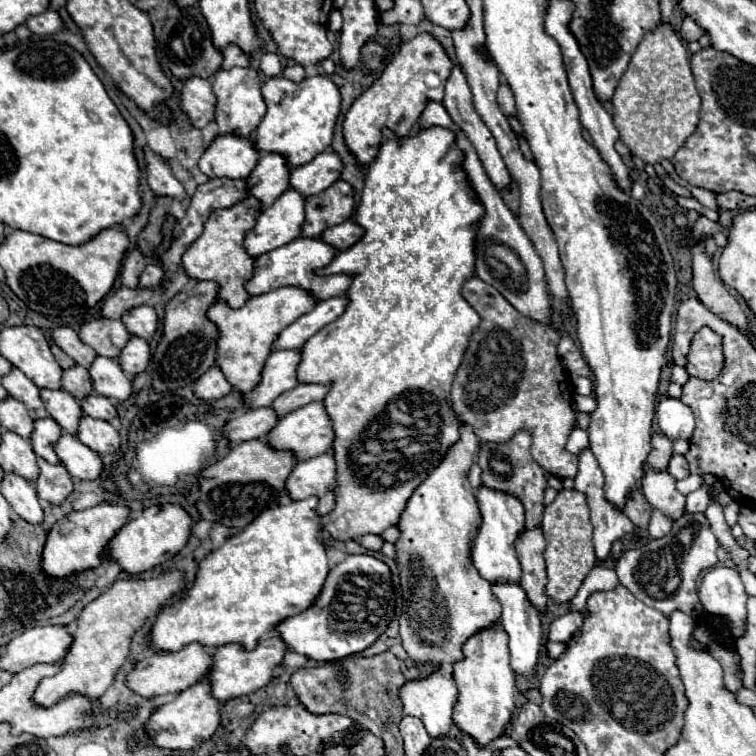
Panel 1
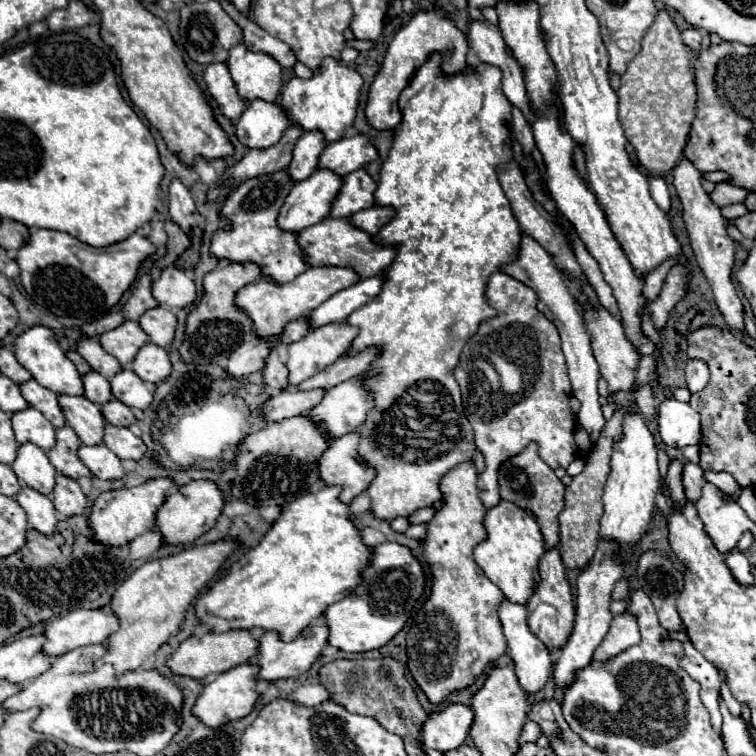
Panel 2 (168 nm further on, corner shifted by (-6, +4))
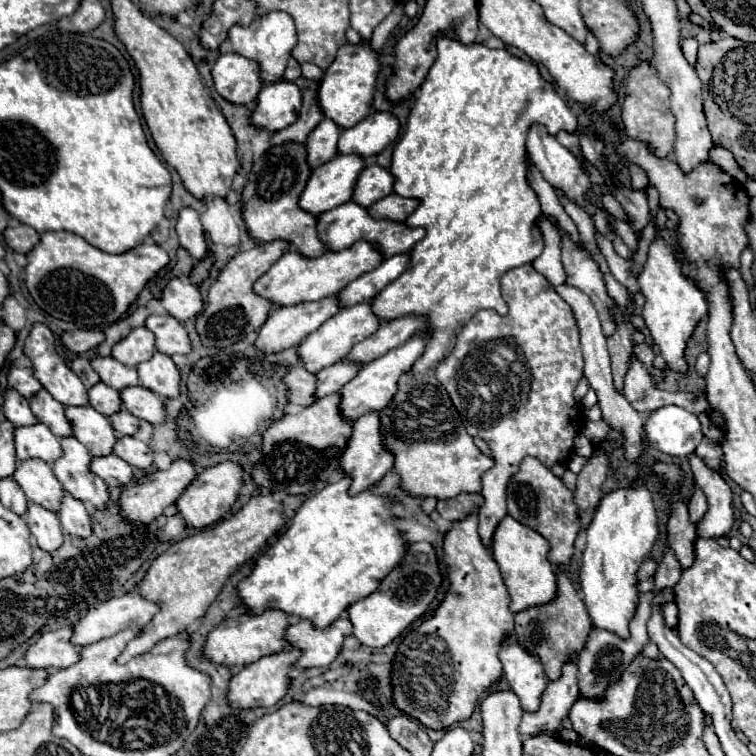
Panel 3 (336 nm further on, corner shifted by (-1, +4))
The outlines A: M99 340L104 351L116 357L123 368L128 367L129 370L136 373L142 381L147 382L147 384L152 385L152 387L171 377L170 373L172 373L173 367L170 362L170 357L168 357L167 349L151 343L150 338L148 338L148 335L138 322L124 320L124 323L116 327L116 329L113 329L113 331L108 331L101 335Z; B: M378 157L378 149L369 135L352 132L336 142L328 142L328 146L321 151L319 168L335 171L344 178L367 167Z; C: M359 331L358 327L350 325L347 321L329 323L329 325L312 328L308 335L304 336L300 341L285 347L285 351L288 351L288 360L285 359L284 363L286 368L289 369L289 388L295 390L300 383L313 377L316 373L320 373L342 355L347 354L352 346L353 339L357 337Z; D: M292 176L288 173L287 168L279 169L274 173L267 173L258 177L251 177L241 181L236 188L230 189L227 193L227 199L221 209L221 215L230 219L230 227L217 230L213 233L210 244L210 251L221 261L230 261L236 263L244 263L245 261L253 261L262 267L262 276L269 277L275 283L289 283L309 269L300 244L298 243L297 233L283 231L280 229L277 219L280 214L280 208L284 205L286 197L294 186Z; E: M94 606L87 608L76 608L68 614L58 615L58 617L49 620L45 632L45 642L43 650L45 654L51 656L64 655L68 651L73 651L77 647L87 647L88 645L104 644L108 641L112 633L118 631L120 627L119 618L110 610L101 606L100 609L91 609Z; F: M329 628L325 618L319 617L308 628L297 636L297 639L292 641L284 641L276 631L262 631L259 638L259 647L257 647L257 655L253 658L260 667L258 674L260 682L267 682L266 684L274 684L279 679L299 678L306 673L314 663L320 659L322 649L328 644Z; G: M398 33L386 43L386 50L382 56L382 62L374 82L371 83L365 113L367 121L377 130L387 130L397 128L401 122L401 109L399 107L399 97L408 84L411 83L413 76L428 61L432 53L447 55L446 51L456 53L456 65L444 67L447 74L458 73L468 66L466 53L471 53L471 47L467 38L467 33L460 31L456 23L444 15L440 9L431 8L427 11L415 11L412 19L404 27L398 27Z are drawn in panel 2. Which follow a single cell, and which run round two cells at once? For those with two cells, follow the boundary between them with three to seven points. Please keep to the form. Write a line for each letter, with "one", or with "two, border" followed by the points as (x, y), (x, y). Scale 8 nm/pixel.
A: two, border (149, 342), (145, 343), (136, 352), (131, 363), (127, 366)
B: one
C: one
D: one
E: one
F: one
G: one

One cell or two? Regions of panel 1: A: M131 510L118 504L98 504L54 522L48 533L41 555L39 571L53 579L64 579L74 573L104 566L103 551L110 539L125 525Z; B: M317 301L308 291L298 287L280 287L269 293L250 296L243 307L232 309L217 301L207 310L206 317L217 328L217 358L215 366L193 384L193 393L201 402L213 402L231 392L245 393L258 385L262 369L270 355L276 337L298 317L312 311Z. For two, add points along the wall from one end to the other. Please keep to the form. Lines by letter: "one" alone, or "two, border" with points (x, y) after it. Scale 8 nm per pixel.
A: one
B: two, border (214, 366), (219, 369), (230, 385), (231, 391)

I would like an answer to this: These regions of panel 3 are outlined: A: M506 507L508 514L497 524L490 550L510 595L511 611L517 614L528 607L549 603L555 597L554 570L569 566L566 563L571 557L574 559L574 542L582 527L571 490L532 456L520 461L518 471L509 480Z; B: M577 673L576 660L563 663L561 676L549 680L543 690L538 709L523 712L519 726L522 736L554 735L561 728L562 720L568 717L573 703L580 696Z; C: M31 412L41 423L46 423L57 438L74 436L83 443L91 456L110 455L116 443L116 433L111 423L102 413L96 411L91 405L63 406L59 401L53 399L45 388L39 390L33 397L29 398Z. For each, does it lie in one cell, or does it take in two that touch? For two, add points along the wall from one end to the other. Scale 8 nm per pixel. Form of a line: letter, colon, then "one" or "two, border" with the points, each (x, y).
A: two, border (508, 514), (536, 530), (546, 540), (549, 546), (547, 559), (555, 567)
B: one
C: two, border (65, 406), (64, 416), (71, 425), (72, 435)

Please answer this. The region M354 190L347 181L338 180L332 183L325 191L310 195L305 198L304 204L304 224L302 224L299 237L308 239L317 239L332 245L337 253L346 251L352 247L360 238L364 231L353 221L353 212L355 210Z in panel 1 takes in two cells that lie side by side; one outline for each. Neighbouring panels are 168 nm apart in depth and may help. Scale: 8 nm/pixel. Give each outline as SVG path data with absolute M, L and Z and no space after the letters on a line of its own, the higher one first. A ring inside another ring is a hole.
M338 180L325 191L305 198L304 224L299 237L317 239L328 227L353 218L354 190L347 181Z
M350 218L344 223L340 223L340 225L328 227L322 232L319 239L328 243L328 245L332 245L337 253L341 253L360 240L362 234L364 234L363 229L353 221L353 218Z

